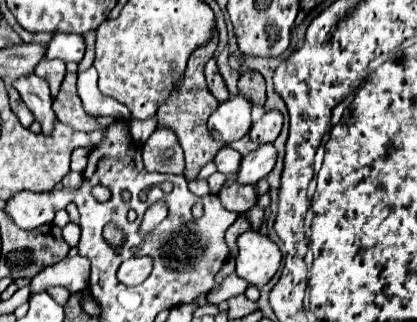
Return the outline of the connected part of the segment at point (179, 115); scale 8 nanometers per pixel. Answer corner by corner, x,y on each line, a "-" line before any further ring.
213,33
213,41
209,41
209,45
197,49
197,53
193,53
193,57
189,57
189,65
185,69
185,81
181,83
181,89
177,89
177,93
173,93
173,99
169,99
161,107
161,117
159,117
159,127
171,129
177,135
179,145
183,147
185,165
187,165
185,177
189,181
193,181
197,177
197,173
209,161
213,161
217,151
223,147
219,141
213,141
209,137
209,131
207,131
207,119
217,109
219,103
217,103
217,99
213,95
209,95
209,89
207,89
207,83
205,83
205,75
203,75
203,67
213,57
215,47
217,47
217,33

